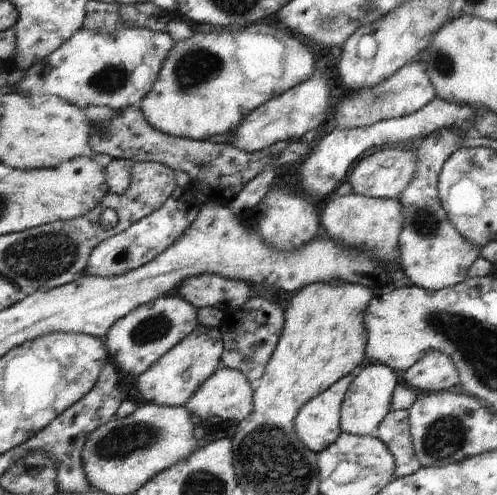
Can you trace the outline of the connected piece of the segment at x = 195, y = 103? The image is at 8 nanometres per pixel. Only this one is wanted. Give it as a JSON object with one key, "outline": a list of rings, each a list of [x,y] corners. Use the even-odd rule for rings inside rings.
{"outline":[[[254,24],[248,28],[236,28],[233,32],[194,34],[192,38],[175,42],[161,65],[152,90],[138,108],[152,129],[172,137],[207,141],[211,136],[234,132],[248,114],[272,98],[277,98],[290,88],[305,82],[315,69],[310,48],[301,44],[300,40],[286,29],[280,30],[268,24]],[[252,71],[259,71],[255,79],[252,79]]]}

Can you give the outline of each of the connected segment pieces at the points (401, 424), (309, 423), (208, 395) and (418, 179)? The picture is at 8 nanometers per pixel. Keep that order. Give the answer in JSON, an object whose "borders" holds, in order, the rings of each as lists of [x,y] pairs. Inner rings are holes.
{"borders":[[[[408,409],[390,411],[370,436],[378,438],[393,455],[394,478],[408,477],[421,468],[412,445]]],[[[356,371],[340,378],[332,387],[321,391],[298,410],[293,423],[294,431],[312,453],[318,454],[329,448],[340,436],[341,405],[355,374]]],[[[220,362],[217,370],[197,388],[183,407],[189,414],[195,414],[202,420],[221,418],[222,421],[232,420],[240,423],[252,413],[252,402],[253,391],[246,376],[238,370],[222,366]]],[[[445,127],[440,128],[439,130],[436,130],[434,133],[431,133],[430,135],[427,135],[426,137],[422,138],[422,140],[418,141],[415,144],[416,147],[416,154],[417,154],[417,170],[415,173],[415,176],[411,179],[410,184],[408,184],[408,187],[400,194],[400,197],[398,198],[399,202],[402,204],[403,207],[403,214],[404,214],[404,223],[402,231],[399,235],[399,242],[398,242],[398,252],[399,252],[399,266],[403,272],[403,274],[408,278],[411,285],[417,285],[421,288],[424,288],[425,290],[430,291],[438,291],[445,287],[455,286],[456,284],[461,284],[466,278],[468,278],[468,271],[470,266],[474,264],[474,262],[481,257],[481,248],[477,245],[474,245],[472,242],[469,242],[467,239],[464,239],[462,235],[459,234],[459,231],[456,230],[454,226],[447,220],[447,212],[443,209],[444,207],[441,204],[441,201],[439,200],[437,185],[438,185],[438,178],[439,173],[442,171],[442,168],[444,167],[444,162],[454,153],[457,152],[461,148],[461,142],[464,137],[469,136],[470,134],[464,134],[462,136],[461,131],[457,130],[454,127]]]]}

